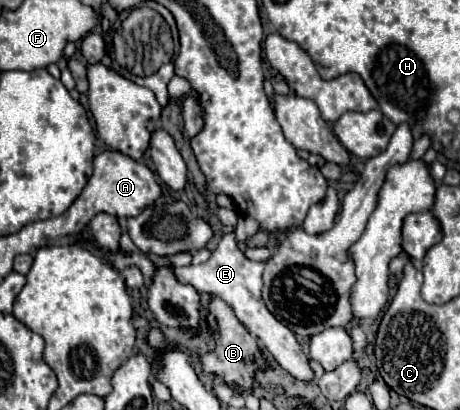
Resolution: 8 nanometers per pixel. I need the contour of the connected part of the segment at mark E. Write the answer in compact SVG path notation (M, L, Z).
M226 233L222 237L222 241L218 243L216 251L212 253L212 257L202 263L202 265L188 265L188 267L174 267L176 271L176 277L178 281L182 283L190 283L194 285L196 291L202 291L202 293L210 293L210 295L218 295L222 297L236 313L236 317L248 327L248 331L252 335L256 335L264 345L266 349L272 353L272 357L280 363L282 369L286 369L296 381L316 381L314 377L314 371L312 367L308 365L308 359L306 355L302 353L298 341L296 341L296 335L284 327L264 305L262 301L263 280L262 275L264 272L264 263L256 263L256 261L250 261L244 257L244 253L238 249L238 243L236 243L236 235L234 233Z

